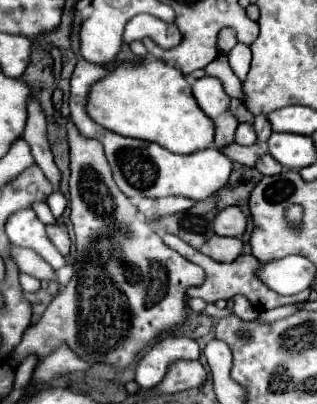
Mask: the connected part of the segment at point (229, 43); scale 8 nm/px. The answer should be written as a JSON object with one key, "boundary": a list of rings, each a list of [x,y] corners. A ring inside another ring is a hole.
{"boundary":[[[222,28],[218,34],[218,50],[222,54],[228,54],[236,46],[236,32],[232,28]]]}

